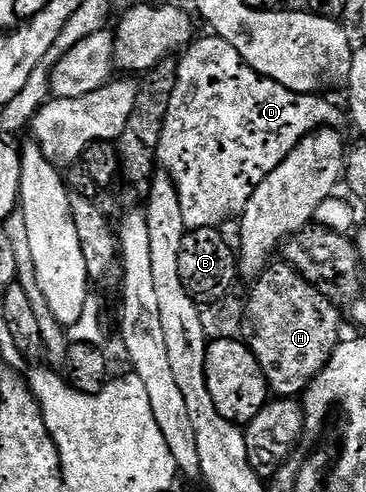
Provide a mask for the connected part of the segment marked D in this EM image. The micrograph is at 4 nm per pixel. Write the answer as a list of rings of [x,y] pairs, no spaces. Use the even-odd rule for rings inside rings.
[[[216,36],[208,37],[198,37],[180,55],[177,64],[175,88],[171,92],[171,104],[165,113],[165,123],[159,140],[159,148],[157,149],[157,162],[160,169],[168,174],[169,179],[173,181],[175,188],[179,192],[179,209],[183,212],[183,224],[186,231],[207,228],[208,226],[220,227],[221,222],[227,221],[228,218],[236,219],[241,211],[245,209],[247,200],[251,200],[255,188],[259,188],[259,184],[263,184],[265,177],[271,172],[275,172],[275,168],[279,168],[279,164],[283,164],[286,156],[297,147],[306,134],[328,127],[332,123],[329,121],[333,118],[333,106],[325,99],[328,97],[322,96],[320,93],[300,94],[299,92],[291,92],[287,88],[283,88],[283,84],[279,84],[270,78],[264,78],[259,72],[255,72],[250,68],[243,60],[243,56],[239,56],[239,52],[235,52],[235,48],[231,48],[231,44],[227,44],[227,40]]]

